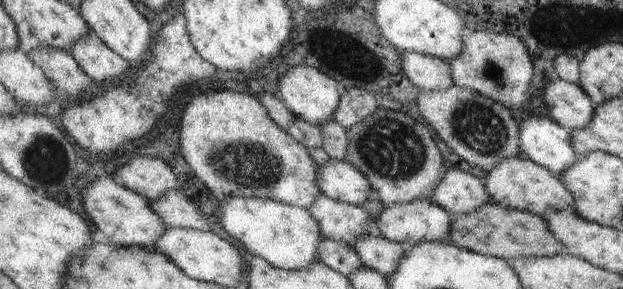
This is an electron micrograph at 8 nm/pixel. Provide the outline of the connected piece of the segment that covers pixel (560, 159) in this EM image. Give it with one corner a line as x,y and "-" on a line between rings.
530,116
518,122
520,155
559,175
579,156
571,149
568,131
552,119

